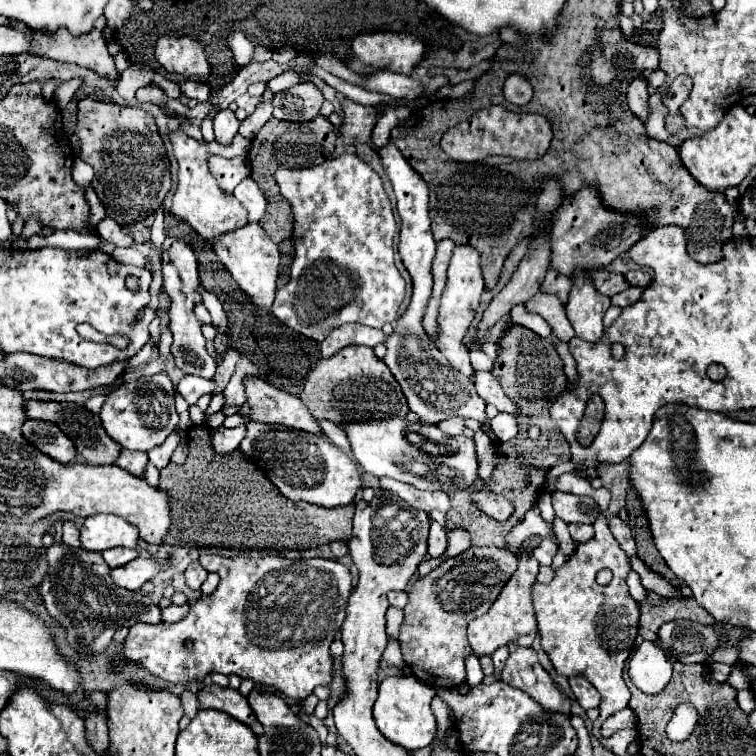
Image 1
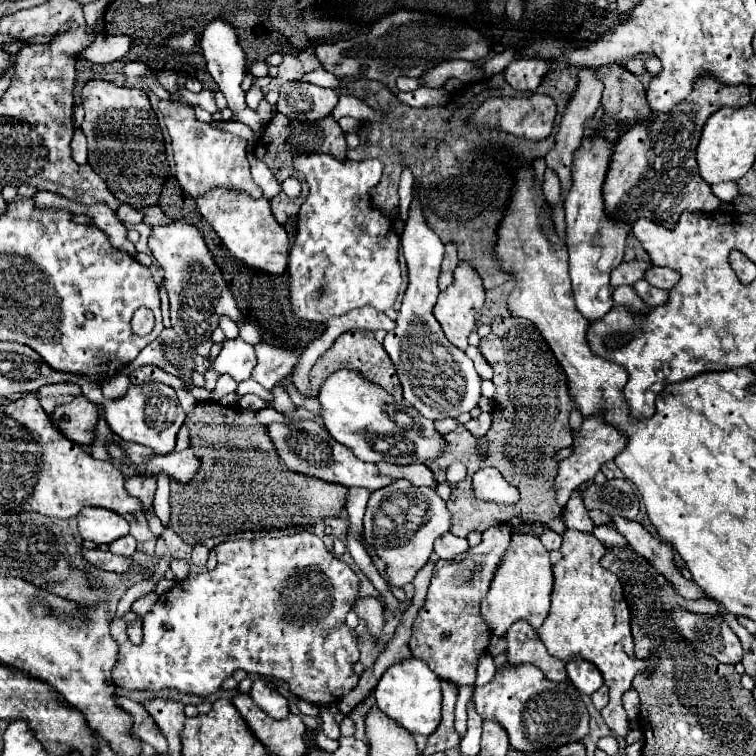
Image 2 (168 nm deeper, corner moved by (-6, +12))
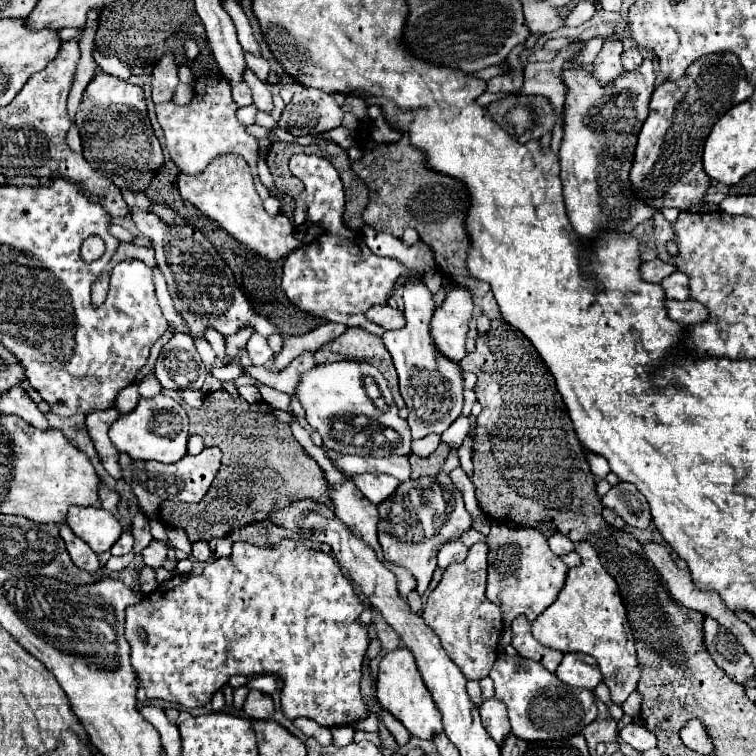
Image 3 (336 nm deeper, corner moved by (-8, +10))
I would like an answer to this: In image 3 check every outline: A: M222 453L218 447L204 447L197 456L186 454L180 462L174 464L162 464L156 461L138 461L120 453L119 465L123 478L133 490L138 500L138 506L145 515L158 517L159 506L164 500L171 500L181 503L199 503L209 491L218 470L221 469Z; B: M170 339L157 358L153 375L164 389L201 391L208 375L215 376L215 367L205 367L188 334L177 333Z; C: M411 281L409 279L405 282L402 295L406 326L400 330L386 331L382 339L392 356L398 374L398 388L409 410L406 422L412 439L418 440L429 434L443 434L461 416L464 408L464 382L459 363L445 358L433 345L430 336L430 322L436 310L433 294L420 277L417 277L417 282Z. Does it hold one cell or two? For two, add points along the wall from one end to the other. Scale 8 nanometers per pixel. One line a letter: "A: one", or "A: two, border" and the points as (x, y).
A: one
B: one
C: one

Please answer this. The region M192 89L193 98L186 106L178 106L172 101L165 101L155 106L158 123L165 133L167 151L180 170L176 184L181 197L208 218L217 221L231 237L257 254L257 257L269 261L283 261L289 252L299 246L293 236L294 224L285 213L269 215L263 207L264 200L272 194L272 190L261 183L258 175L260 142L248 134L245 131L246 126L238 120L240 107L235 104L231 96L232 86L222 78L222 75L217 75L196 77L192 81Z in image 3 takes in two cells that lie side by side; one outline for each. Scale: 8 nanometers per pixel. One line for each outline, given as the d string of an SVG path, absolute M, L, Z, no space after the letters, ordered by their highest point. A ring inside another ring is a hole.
M222 75L196 77L192 81L193 98L186 106L178 106L175 102L165 101L155 106L158 123L163 128L166 147L170 158L181 173L199 174L207 168L213 158L232 153L242 156L250 166L257 194L264 201L272 190L261 183L258 175L258 159L260 142L245 131L246 126L238 120L240 107L231 96L232 86Z
M227 153L215 157L199 174L179 172L176 184L184 200L188 200L208 218L217 221L231 237L257 254L257 257L283 261L289 252L298 248L299 243L293 236L292 220L283 212L269 215L265 211L264 201L256 192L250 166L242 156Z

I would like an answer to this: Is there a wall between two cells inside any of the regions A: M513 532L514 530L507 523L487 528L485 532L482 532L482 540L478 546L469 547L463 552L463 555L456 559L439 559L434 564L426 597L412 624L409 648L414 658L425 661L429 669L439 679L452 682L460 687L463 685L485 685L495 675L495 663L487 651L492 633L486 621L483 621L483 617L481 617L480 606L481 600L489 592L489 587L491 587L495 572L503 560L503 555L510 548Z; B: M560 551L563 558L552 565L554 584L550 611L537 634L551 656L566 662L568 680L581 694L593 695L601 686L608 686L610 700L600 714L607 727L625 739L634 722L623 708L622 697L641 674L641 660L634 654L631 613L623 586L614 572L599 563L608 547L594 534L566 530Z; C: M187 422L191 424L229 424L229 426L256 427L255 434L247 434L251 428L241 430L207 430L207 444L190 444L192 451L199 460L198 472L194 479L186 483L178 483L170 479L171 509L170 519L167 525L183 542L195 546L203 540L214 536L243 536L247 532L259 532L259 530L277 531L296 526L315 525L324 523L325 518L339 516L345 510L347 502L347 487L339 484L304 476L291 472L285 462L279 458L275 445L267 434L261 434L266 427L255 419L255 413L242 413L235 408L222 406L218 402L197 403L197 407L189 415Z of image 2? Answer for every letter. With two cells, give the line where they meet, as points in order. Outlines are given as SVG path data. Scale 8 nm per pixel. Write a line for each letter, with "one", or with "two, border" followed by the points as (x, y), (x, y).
A: two, border (486, 650), (478, 658), (476, 664), (476, 684)
B: two, border (566, 663), (571, 659), (586, 659), (597, 668), (604, 684)
C: one

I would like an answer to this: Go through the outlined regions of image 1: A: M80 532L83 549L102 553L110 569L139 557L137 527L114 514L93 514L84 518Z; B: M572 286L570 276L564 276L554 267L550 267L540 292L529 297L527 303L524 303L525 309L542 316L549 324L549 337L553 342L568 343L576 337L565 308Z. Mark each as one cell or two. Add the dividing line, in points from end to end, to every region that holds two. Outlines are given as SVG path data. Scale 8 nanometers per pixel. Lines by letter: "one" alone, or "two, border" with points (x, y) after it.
A: two, border (137, 549), (116, 546), (109, 547), (101, 552)
B: two, border (540, 292), (553, 293), (564, 304)

